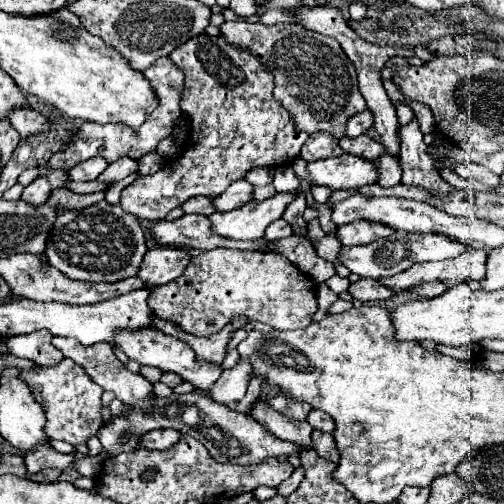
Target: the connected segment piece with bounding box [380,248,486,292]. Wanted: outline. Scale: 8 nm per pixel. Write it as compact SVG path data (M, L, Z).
M470 248L468 252L452 260L414 264L412 268L408 268L408 272L400 272L400 276L384 278L380 280L380 284L394 288L394 292L400 292L400 290L408 290L430 280L440 280L444 284L464 282L464 280L482 282L484 274L486 274L486 252L478 248Z

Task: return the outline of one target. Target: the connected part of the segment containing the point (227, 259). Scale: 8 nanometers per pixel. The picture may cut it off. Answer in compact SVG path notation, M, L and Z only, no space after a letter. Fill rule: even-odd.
M208 250L198 256L194 256L184 270L180 278L174 282L168 282L164 286L158 286L150 290L150 296L146 298L148 308L164 320L180 324L188 334L196 336L212 336L220 332L234 316L242 314L252 320L270 324L276 330L296 330L306 328L312 322L314 312L318 310L316 302L316 282L300 272L292 262L288 262L278 252L242 252L242 250Z

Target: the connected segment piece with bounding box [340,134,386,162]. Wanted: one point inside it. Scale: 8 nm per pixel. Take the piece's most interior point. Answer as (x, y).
(362, 146)

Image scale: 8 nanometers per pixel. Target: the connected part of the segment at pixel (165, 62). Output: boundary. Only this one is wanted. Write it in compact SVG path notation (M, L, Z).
M160 58L150 68L144 70L144 76L150 80L150 84L152 84L152 88L154 88L154 92L156 92L156 96L160 100L160 106L156 108L156 112L140 128L124 128L120 124L92 124L92 122L86 122L86 124L82 124L82 128L74 136L72 144L68 148L64 148L64 152L58 152L48 162L48 168L68 170L68 168L92 158L92 156L102 156L108 162L116 162L118 158L124 158L124 156L130 156L130 158L138 160L146 152L156 150L160 140L172 136L174 124L182 114L182 110L180 110L180 94L182 94L182 88L184 88L184 74L170 58Z

